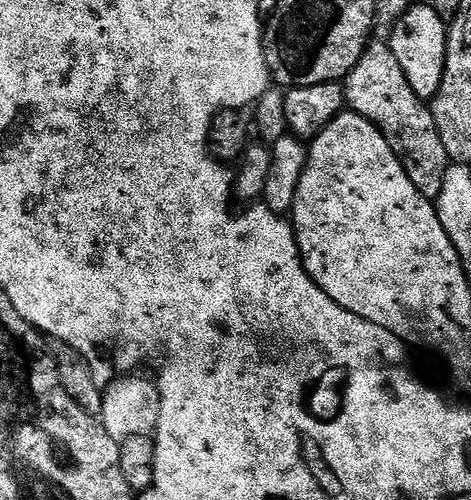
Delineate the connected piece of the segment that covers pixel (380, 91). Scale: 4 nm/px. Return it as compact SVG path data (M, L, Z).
M384 40L369 42L362 60L354 64L342 85L347 109L375 122L382 136L386 136L386 144L394 148L394 156L398 156L402 168L406 168L406 176L410 176L414 188L418 188L422 196L435 200L442 192L442 180L450 159L431 109L425 99L419 98L414 88L410 88L410 80L406 80L406 72L398 65L391 45Z

